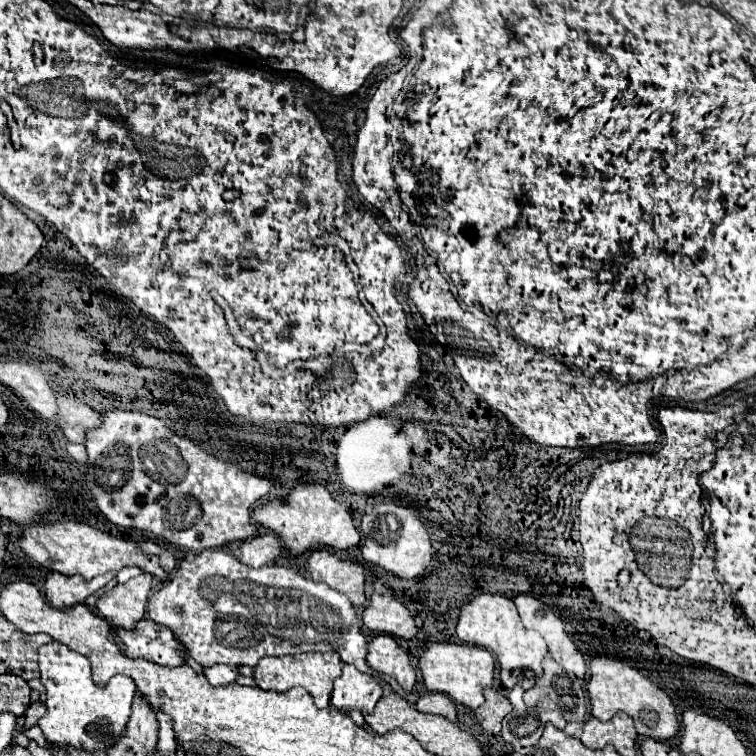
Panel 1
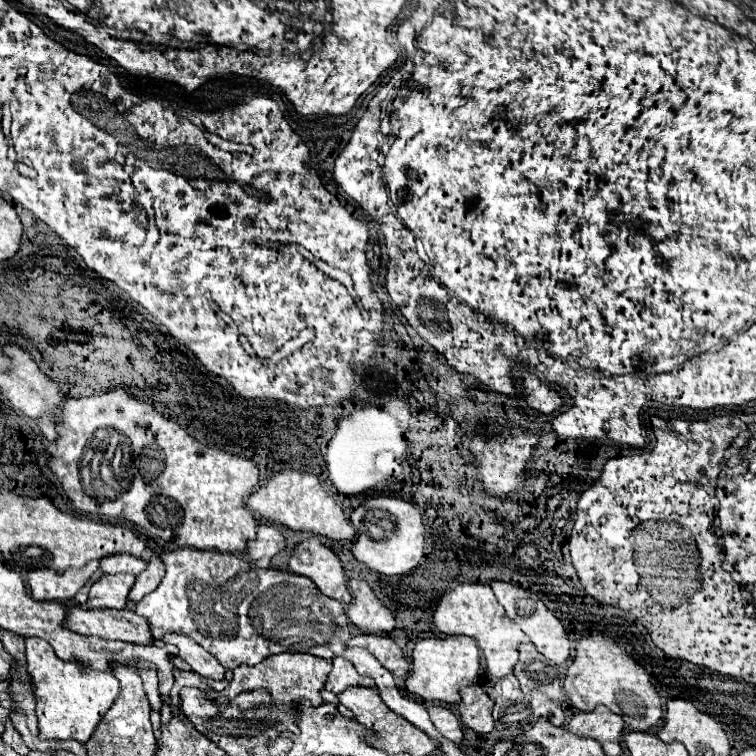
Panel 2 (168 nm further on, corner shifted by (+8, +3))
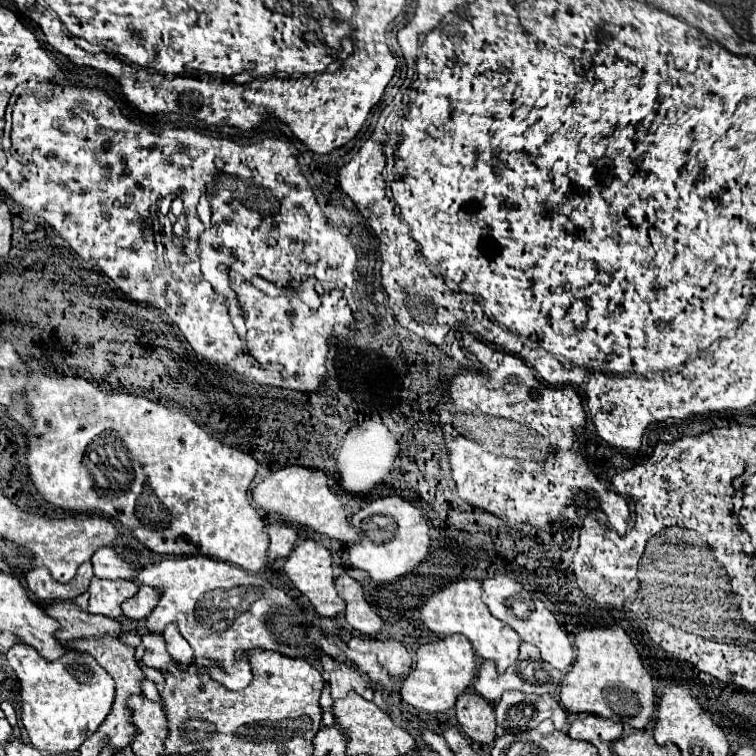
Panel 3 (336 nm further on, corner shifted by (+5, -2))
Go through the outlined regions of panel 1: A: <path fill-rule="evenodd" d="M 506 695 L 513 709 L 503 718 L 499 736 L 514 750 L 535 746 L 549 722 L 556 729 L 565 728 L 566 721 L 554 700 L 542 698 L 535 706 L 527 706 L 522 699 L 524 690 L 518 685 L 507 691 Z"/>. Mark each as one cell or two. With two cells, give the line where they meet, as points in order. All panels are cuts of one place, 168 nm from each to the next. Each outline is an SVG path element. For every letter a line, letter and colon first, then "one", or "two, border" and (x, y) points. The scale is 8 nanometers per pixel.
A: one

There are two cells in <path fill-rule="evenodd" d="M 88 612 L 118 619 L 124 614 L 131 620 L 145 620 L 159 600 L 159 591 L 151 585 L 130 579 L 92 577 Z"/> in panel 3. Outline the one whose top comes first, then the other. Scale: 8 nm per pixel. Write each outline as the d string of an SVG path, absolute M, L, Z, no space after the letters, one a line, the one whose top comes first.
M92 577L89 588L88 612L118 619L123 615L122 602L138 592L139 584L130 579L99 579Z
M139 584L138 592L130 600L122 602L122 611L131 620L145 620L159 600L159 591L151 585Z

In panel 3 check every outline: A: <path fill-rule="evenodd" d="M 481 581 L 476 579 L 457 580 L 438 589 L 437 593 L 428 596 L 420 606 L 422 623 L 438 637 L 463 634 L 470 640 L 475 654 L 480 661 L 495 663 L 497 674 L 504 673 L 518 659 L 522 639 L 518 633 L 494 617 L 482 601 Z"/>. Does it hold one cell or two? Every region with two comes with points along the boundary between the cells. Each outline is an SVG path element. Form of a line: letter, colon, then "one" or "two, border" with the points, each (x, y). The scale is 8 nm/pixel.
A: one

